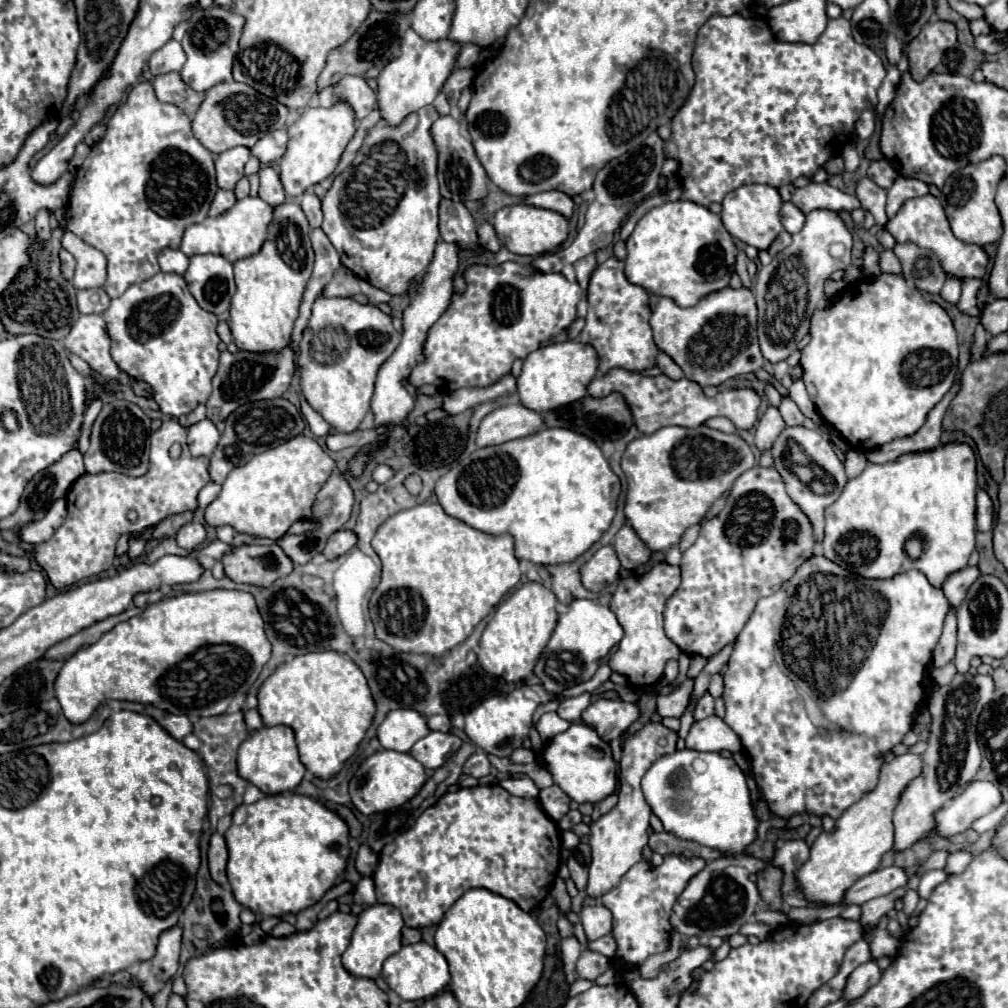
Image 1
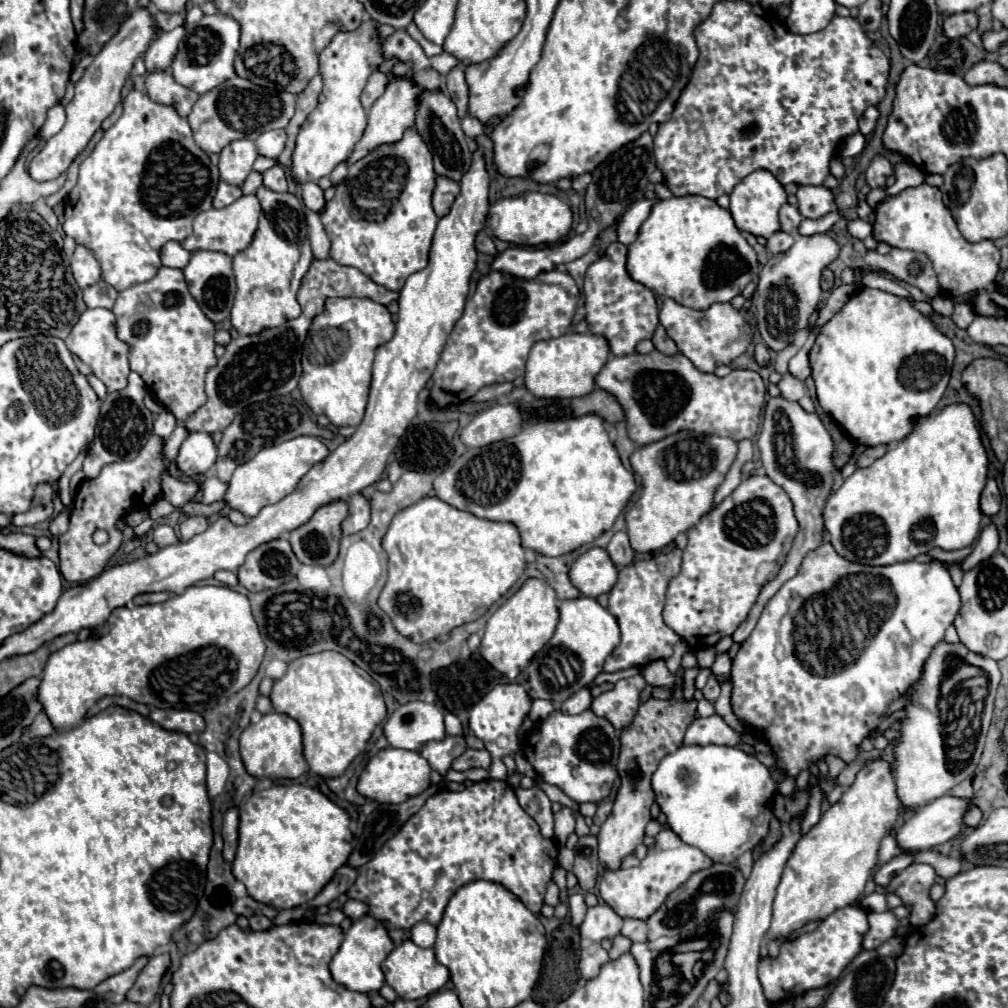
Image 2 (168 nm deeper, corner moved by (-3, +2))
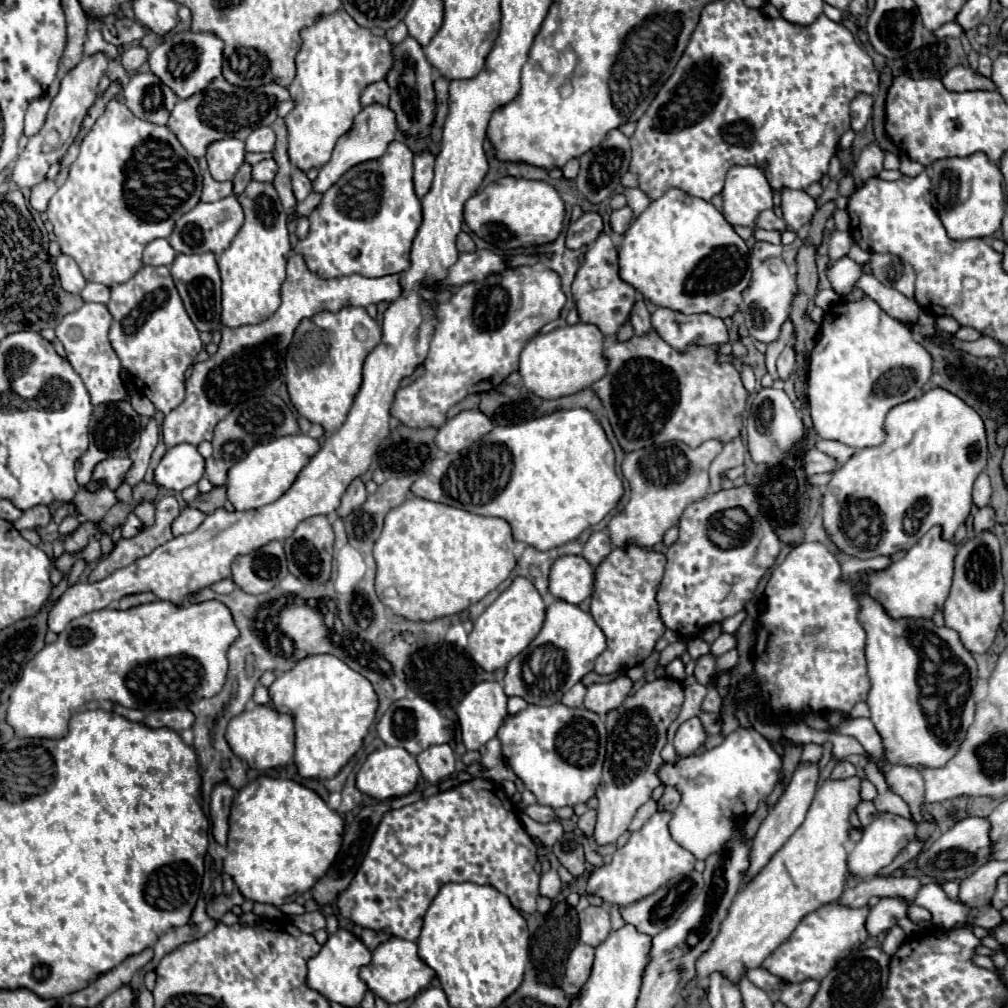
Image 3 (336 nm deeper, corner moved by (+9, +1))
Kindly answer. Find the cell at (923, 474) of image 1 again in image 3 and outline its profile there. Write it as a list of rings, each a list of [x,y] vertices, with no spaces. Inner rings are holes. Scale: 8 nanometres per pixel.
[[[930,389],[920,397],[904,401],[892,407],[884,421],[886,439],[878,447],[868,447],[856,451],[828,483],[828,491],[822,501],[822,519],[832,543],[846,555],[858,559],[872,559],[878,555],[892,555],[896,551],[910,549],[932,525],[942,525],[944,539],[952,539],[958,525],[962,525],[972,509],[972,483],[978,473],[986,467],[988,441],[986,429],[980,415],[968,407],[960,397],[952,395],[946,389]],[[924,499],[928,503],[928,513],[922,519],[920,527],[914,533],[904,529],[904,517],[914,507],[916,501]],[[876,537],[878,543],[870,545],[870,539]]]

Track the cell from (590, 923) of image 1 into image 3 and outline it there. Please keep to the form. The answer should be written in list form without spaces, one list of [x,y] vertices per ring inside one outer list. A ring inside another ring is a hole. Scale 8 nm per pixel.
[[[588,907],[578,913],[580,919],[580,941],[598,947],[610,933],[610,915],[606,907]]]

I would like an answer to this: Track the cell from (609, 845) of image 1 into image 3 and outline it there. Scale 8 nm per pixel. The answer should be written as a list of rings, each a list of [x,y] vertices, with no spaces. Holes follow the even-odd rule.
[[[654,679],[644,683],[636,693],[628,695],[618,709],[608,711],[608,745],[606,761],[602,771],[602,781],[596,789],[598,797],[598,821],[594,839],[598,845],[614,843],[630,825],[638,807],[644,805],[654,787],[660,785],[658,771],[664,765],[660,757],[662,747],[666,745],[666,733],[670,723],[678,717],[684,703],[684,687],[676,679]]]

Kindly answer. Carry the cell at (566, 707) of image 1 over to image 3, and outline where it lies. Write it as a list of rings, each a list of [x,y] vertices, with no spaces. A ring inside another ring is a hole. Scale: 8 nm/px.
[[[576,683],[570,691],[564,693],[562,703],[568,705],[568,707],[580,707],[582,701],[584,701],[584,695],[586,695],[586,687],[584,687],[584,683]]]

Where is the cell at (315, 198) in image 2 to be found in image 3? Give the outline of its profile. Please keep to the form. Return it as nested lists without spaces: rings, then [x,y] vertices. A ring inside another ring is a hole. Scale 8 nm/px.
[[[296,169],[292,171],[292,189],[294,189],[294,195],[298,201],[304,201],[308,197],[308,193],[312,191],[312,183],[310,179],[306,177],[306,173],[302,169]]]

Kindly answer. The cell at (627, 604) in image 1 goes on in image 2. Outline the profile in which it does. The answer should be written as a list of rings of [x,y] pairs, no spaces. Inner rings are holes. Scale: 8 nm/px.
[[[674,548],[666,554],[652,556],[650,560],[638,560],[632,566],[620,568],[618,582],[610,590],[608,610],[618,618],[622,642],[606,658],[604,672],[618,672],[632,666],[642,668],[654,660],[668,660],[672,656],[676,642],[680,642],[680,636],[664,624],[662,608],[666,588],[670,580],[680,572],[680,566],[682,566],[682,552]]]

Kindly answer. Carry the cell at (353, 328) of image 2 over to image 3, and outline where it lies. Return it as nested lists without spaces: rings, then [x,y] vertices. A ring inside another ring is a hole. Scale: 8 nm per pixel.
[[[344,307],[338,313],[322,311],[305,318],[286,355],[286,385],[298,415],[322,425],[326,433],[338,431],[362,385],[364,359],[380,339],[382,329],[364,307]]]

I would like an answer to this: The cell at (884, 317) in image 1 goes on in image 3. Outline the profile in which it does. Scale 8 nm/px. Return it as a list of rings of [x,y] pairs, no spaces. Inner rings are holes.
[[[870,297],[856,303],[834,305],[824,315],[820,337],[810,353],[808,367],[808,403],[818,437],[834,439],[854,449],[880,445],[884,441],[884,415],[896,407],[896,403],[904,403],[920,395],[930,375],[932,357],[928,351],[914,339],[908,327],[886,315]]]

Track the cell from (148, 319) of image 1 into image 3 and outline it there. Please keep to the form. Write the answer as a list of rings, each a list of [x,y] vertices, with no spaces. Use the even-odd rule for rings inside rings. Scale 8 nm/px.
[[[144,265],[132,279],[128,279],[126,283],[114,285],[112,297],[108,301],[108,311],[114,317],[114,323],[110,329],[112,347],[122,367],[132,375],[138,393],[148,397],[154,403],[154,407],[164,415],[176,409],[184,401],[184,371],[194,361],[194,357],[202,351],[202,341],[200,341],[200,333],[196,331],[196,327],[192,327],[192,321],[184,311],[184,305],[172,281],[170,269]]]

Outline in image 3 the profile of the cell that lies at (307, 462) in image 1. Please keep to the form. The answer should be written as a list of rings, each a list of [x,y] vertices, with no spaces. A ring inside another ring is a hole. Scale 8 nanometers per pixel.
[[[304,433],[286,435],[286,437],[274,439],[266,445],[256,445],[246,455],[246,459],[236,463],[236,467],[232,467],[232,471],[228,471],[228,483],[226,483],[228,499],[232,501],[232,505],[238,511],[258,509],[262,505],[276,501],[292,487],[292,483],[296,481],[302,467],[318,453],[318,449],[320,449],[320,443]]]

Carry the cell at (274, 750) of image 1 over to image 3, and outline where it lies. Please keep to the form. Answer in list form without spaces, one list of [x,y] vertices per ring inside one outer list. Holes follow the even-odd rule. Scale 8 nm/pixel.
[[[256,705],[250,711],[242,711],[228,723],[226,731],[228,745],[240,759],[244,759],[252,769],[264,771],[274,767],[284,767],[294,755],[294,723],[286,713],[278,713],[268,705]]]

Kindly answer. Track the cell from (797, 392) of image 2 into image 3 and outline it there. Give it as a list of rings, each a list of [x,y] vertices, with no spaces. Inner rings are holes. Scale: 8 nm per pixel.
[[[788,345],[778,357],[778,375],[782,379],[788,379],[794,369],[796,369],[796,351],[792,345]]]

